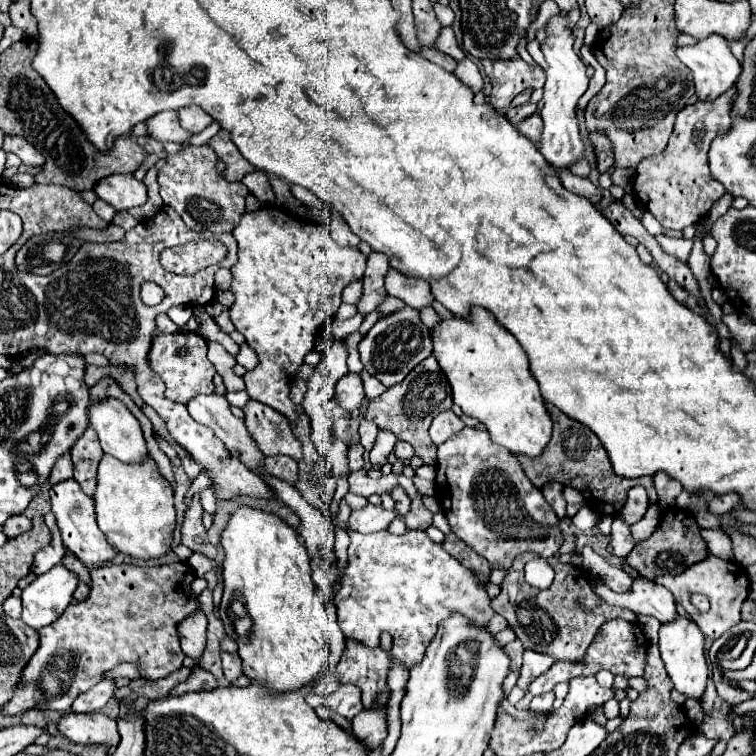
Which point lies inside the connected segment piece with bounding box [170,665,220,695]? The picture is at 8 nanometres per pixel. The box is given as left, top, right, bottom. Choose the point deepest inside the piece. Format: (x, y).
(199, 679)

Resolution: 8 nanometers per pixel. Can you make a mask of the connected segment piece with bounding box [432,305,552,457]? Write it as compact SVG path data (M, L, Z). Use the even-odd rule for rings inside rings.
M470 307L470 317L452 317L452 319L440 319L438 325L432 329L432 345L434 345L434 357L444 371L452 393L454 403L464 411L464 415L478 419L486 425L490 431L490 437L498 441L502 447L506 447L512 453L524 453L524 455L540 455L542 447L550 441L552 421L544 405L544 397L540 395L538 381L530 373L530 365L526 359L526 353L522 351L520 343L514 339L510 331L506 331L502 325L496 323L496 317L490 315L484 307Z

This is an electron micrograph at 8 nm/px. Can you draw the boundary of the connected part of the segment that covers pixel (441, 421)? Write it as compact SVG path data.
M442 411L430 425L430 437L436 445L442 445L446 439L450 439L462 429L464 429L464 423L460 421L460 417L456 417L452 411Z

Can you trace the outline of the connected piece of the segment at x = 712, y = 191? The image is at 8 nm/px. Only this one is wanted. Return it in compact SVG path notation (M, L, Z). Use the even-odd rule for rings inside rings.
M734 85L730 87L730 91L726 91L710 103L698 101L694 105L686 105L676 117L668 147L662 153L650 155L638 163L632 185L634 193L640 199L640 203L660 221L662 227L680 231L688 225L694 225L698 219L706 217L712 205L726 193L722 183L718 183L710 175L708 149L716 135L728 131L732 123L730 111L736 95L738 89Z

